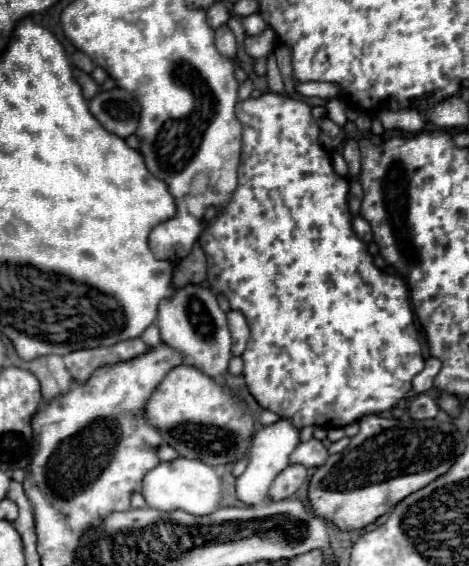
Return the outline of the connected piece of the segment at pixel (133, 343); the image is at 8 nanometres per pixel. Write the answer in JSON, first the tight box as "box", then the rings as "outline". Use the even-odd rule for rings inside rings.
{"box":[64,340,150,384],"outline":[[[128,340],[128,342],[118,342],[116,346],[108,346],[108,348],[96,348],[96,350],[78,350],[72,354],[64,356],[64,364],[70,372],[70,376],[78,382],[84,384],[88,382],[88,378],[92,376],[94,370],[102,368],[102,366],[112,366],[118,362],[126,362],[132,360],[136,356],[146,354],[150,348],[140,340]]]}

